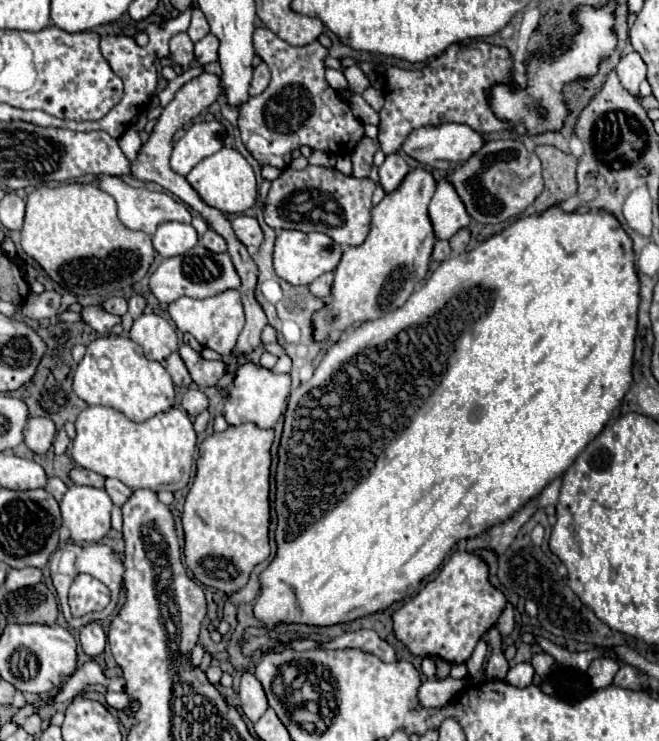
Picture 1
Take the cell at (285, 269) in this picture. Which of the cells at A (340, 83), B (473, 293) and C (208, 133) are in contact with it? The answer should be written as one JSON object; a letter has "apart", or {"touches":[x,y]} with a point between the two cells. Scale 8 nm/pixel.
{"A":"apart","B":"apart","C":"apart"}

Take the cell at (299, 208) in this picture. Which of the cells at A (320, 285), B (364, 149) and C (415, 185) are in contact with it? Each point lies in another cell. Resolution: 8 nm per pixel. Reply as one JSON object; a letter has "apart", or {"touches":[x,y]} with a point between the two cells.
{"A":"apart","B":{"touches":[358,177]},"C":{"touches":[367,232]}}

